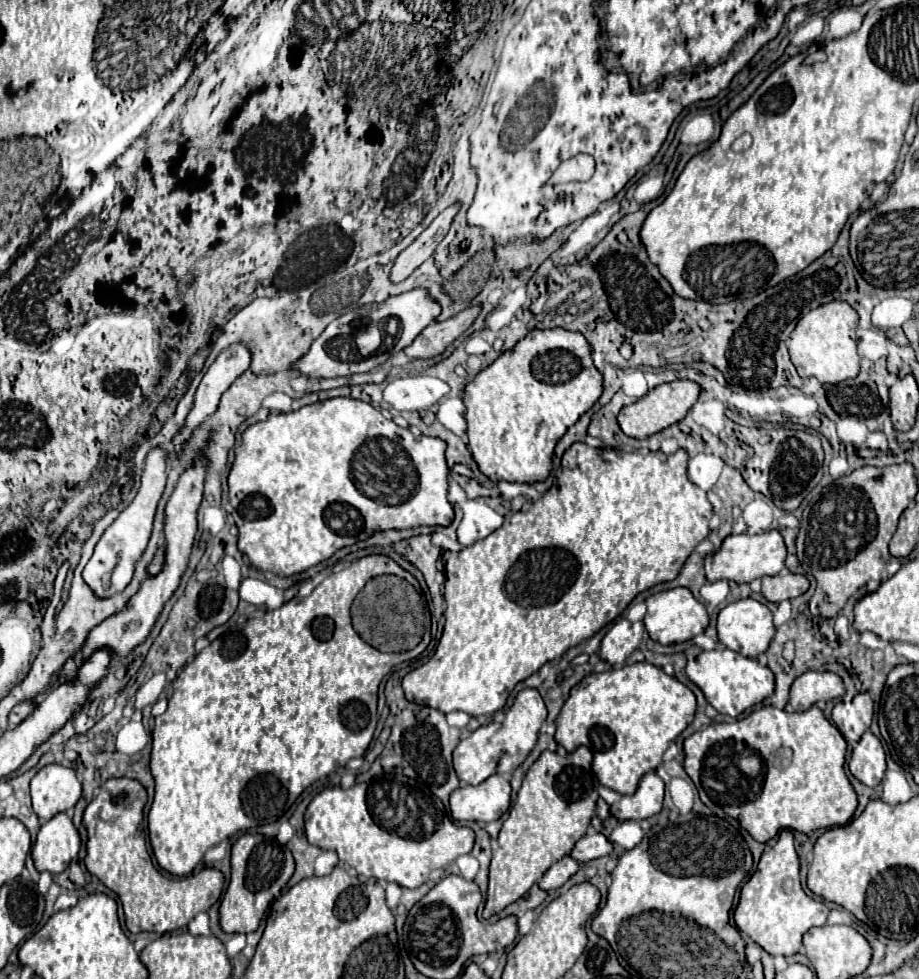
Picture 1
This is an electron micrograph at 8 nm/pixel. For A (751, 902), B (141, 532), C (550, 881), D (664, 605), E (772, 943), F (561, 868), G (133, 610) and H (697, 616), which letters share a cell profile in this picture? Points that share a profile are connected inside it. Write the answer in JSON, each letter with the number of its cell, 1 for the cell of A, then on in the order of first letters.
{"A":1,"B":2,"C":3,"D":4,"E":1,"F":3,"G":5,"H":4}

